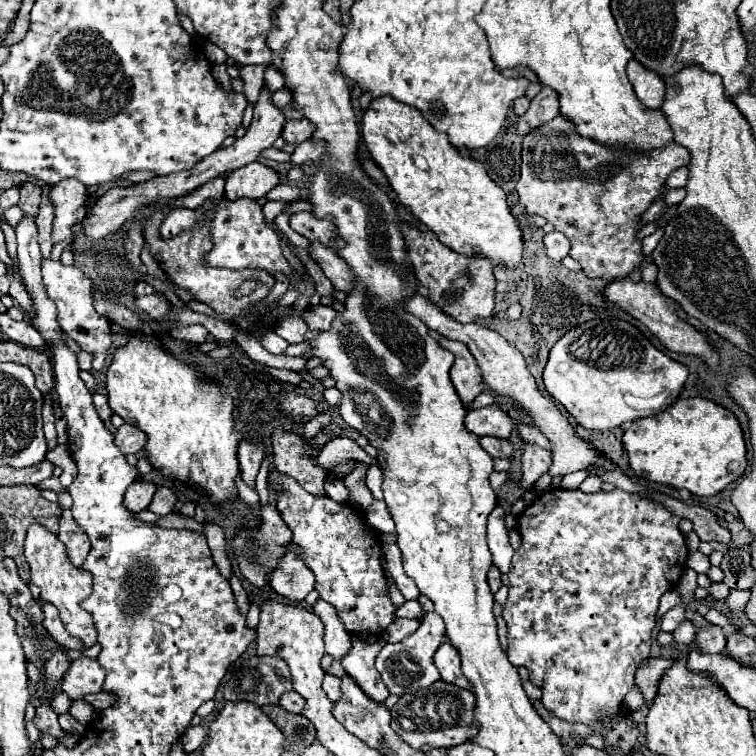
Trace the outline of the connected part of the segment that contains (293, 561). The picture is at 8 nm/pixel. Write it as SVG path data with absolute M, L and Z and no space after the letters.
M288 551L282 557L278 571L272 573L270 585L274 585L274 591L280 597L300 603L314 589L316 579L314 579L312 571L302 563L302 559L298 559L298 553Z

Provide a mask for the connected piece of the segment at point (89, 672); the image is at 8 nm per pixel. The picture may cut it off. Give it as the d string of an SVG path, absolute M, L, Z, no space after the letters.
M80 657L68 667L62 679L62 691L70 699L82 699L88 693L98 693L102 683L104 683L104 671L96 663L96 659Z

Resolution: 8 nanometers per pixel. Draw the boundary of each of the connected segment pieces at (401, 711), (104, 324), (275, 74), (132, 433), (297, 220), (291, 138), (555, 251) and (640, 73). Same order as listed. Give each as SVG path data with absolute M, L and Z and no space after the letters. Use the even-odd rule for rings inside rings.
M436 681L434 685L414 695L412 693L402 695L398 703L390 709L392 713L390 725L402 737L402 741L408 743L412 749L430 751L436 747L454 747L478 733L478 725L474 719L474 705L476 697L472 691L454 687L444 681Z
M50 259L42 261L42 279L46 285L48 297L58 307L58 323L60 323L62 331L66 335L70 335L70 339L74 339L80 345L80 349L94 353L92 369L100 371L106 361L106 353L112 347L112 331L110 331L110 323L94 311L92 293L90 293L92 283L84 277L84 273L80 269L64 267L60 261L50 261Z
M268 67L264 77L266 77L264 87L266 87L270 93L276 93L278 89L282 89L282 75L280 75L280 71L274 71L274 67Z
M124 423L122 427L118 427L114 441L118 443L118 449L124 455L128 455L128 453L138 453L146 445L146 435L138 427Z
M296 213L290 217L290 227L306 239L326 243L330 249L340 249L344 245L344 241L334 241L334 223L330 217L316 219L312 213Z
M296 119L296 121L288 121L282 129L282 139L290 145L300 145L302 141L306 141L310 137L312 131L312 123L308 123L306 119Z
M552 231L544 235L544 251L554 259L554 261L562 261L568 253L570 253L570 241L566 239L564 233L560 231Z
M636 59L628 61L626 73L628 73L628 79L630 79L638 99L650 109L660 109L660 105L664 103L664 93L666 93L664 81L660 81L658 75L644 71L644 67L640 63L636 63Z

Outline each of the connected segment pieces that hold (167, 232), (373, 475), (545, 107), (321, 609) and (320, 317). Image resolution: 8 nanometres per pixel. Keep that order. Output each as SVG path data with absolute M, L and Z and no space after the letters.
M172 209L166 215L160 233L162 233L162 237L174 237L174 235L178 235L184 229L194 227L202 219L204 219L204 209L196 209L196 211L190 211L190 209Z
M372 465L370 469L368 469L368 473L366 473L366 485L368 485L368 489L372 491L372 495L376 497L376 499L382 499L382 471L380 471L380 467L378 465Z
M542 87L542 91L532 99L530 109L518 117L518 135L524 137L554 117L558 117L558 97L550 87Z
M318 599L314 603L312 611L324 623L324 645L326 645L326 653L330 653L334 659L342 659L342 655L346 655L346 651L350 649L350 635L344 629L342 621L338 619L334 607L330 603Z
M310 305L306 311L302 311L300 317L306 321L310 331L326 331L336 317L336 311L326 305Z

